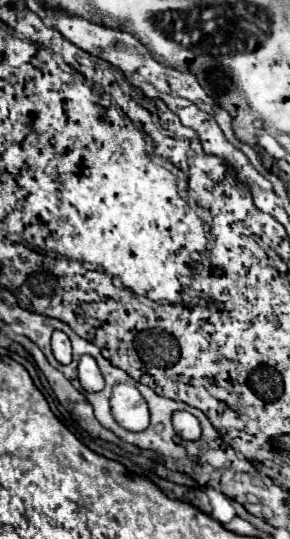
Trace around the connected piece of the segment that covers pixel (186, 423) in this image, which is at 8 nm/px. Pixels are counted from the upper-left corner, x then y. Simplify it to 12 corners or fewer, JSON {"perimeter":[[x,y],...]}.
{"perimeter":[[188,411],[172,415],[174,431],[184,441],[200,439],[200,423]]}

